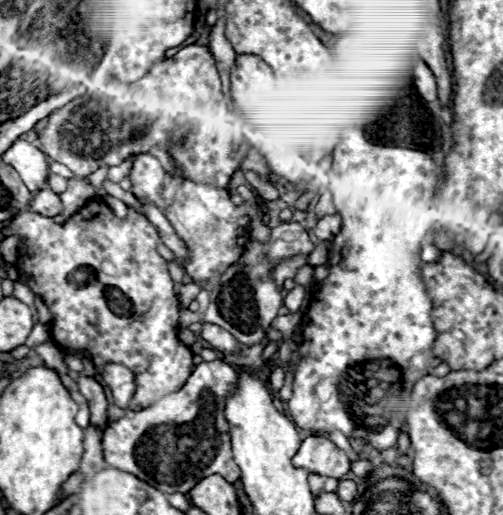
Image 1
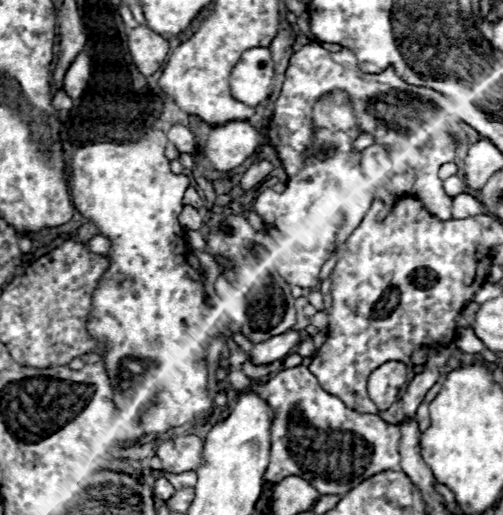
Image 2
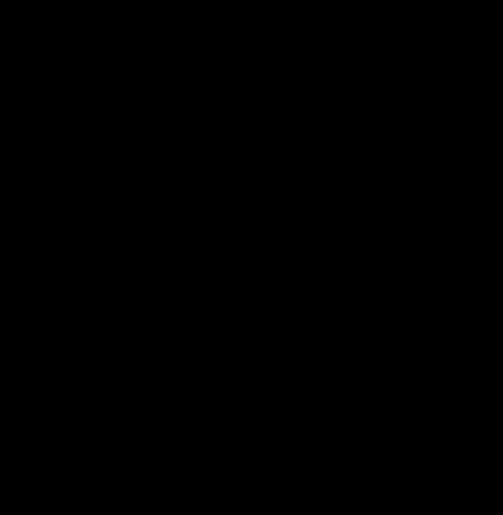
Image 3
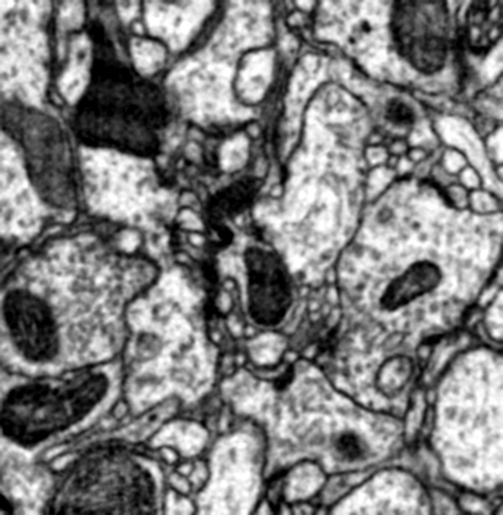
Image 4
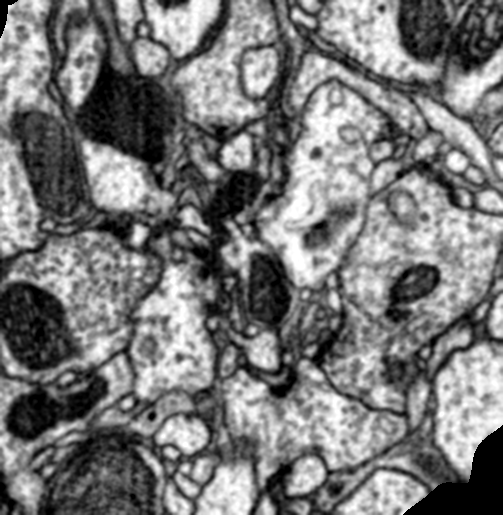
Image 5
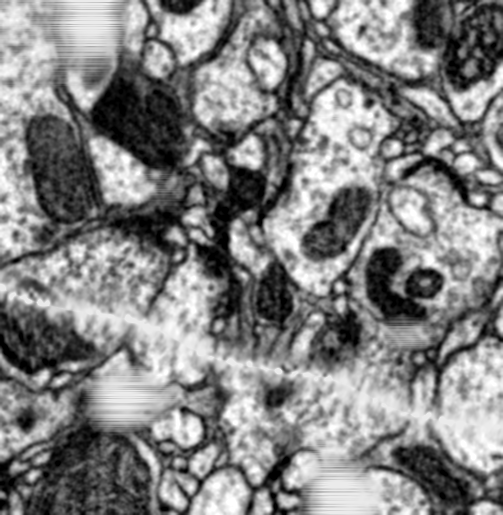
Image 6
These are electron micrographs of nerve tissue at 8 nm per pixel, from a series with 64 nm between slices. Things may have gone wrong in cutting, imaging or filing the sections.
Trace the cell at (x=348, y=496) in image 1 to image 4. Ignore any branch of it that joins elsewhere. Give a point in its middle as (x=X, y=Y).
(x=178, y=483)

